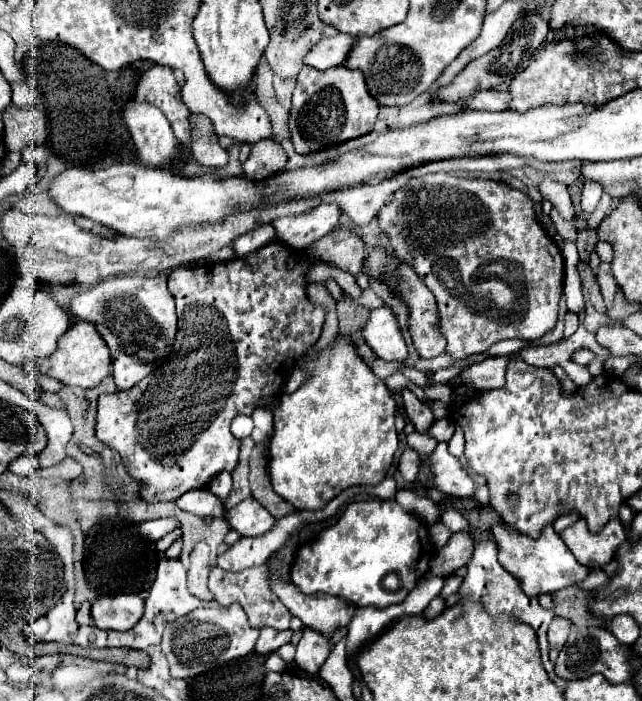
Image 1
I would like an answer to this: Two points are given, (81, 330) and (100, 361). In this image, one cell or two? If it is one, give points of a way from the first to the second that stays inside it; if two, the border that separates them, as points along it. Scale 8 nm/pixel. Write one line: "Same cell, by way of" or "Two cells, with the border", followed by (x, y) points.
Same cell, by way of (83, 349)

